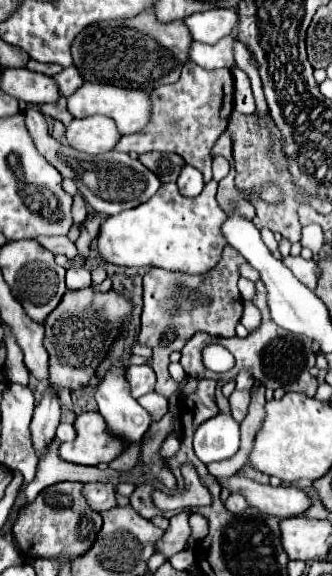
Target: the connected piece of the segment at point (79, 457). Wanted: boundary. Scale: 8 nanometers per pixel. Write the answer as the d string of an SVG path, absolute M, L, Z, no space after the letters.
M86 412L74 420L76 438L64 442L58 448L58 456L72 464L96 466L100 462L110 462L124 452L124 444L106 434L104 418L98 412Z

